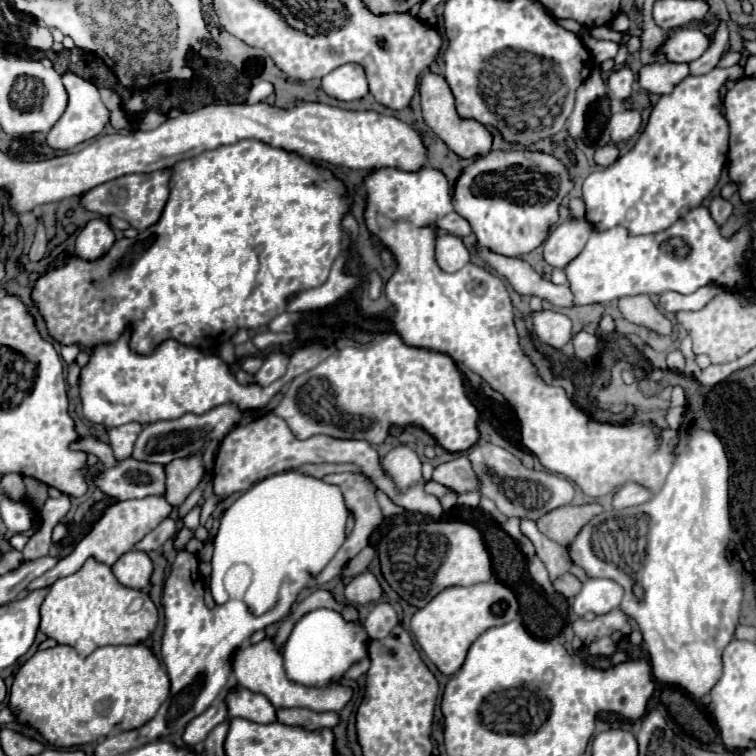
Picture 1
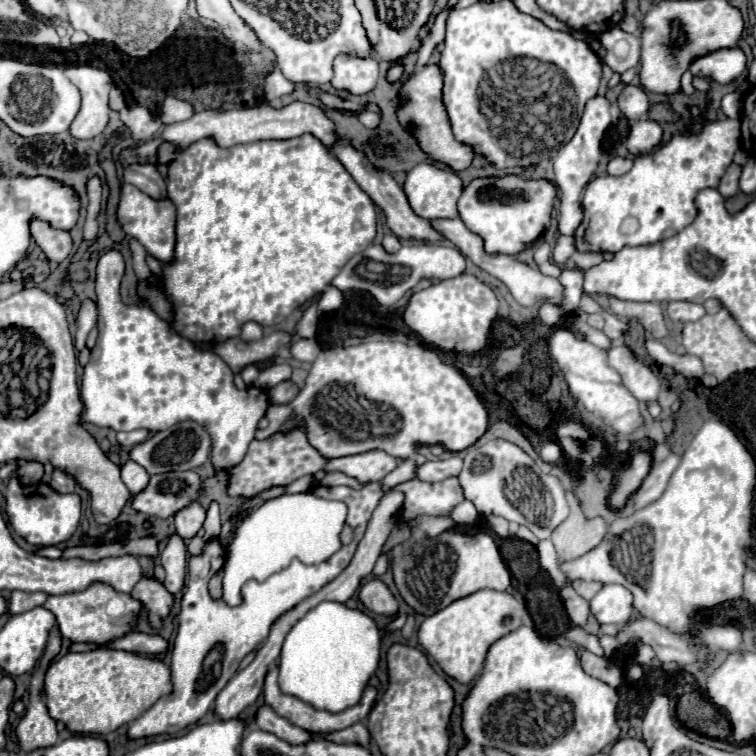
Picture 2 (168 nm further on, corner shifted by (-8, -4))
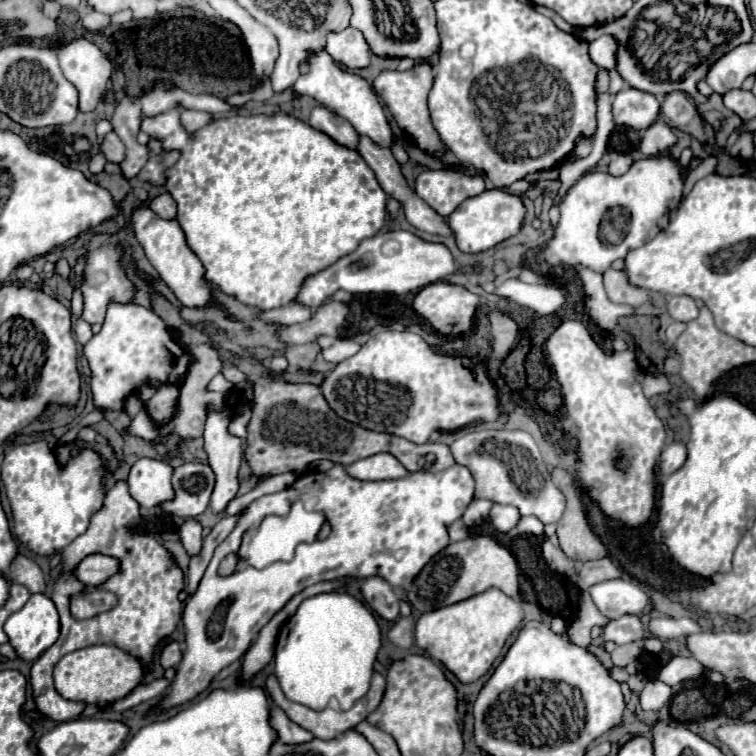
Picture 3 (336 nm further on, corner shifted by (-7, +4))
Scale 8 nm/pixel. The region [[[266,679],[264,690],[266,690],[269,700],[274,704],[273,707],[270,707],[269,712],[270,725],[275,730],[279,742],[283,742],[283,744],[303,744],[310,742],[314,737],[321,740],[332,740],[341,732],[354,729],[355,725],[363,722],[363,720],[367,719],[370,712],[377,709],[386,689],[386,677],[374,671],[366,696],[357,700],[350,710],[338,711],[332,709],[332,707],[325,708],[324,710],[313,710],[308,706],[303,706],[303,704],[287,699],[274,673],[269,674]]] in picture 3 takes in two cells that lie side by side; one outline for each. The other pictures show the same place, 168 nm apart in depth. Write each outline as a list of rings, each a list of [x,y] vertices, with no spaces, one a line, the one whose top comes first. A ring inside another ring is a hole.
[[[374,671],[370,688],[369,691],[366,692],[366,696],[357,700],[350,710],[338,711],[336,709],[332,709],[332,707],[325,708],[324,710],[313,710],[308,706],[303,706],[303,704],[287,699],[287,696],[283,693],[283,689],[280,687],[274,673],[269,674],[266,679],[267,680],[265,680],[264,683],[264,690],[266,690],[266,695],[268,695],[269,700],[272,701],[274,707],[279,707],[280,710],[283,710],[283,712],[287,714],[287,717],[290,718],[292,722],[295,722],[295,724],[301,728],[308,730],[308,732],[311,732],[315,738],[320,738],[321,740],[332,740],[341,732],[354,729],[355,725],[367,719],[369,713],[377,709],[377,706],[381,703],[386,689],[386,677],[383,677],[382,674]]]
[[[270,707],[269,715],[271,728],[275,730],[279,742],[283,742],[283,744],[303,744],[313,740],[314,736],[311,732],[292,722],[279,707]]]

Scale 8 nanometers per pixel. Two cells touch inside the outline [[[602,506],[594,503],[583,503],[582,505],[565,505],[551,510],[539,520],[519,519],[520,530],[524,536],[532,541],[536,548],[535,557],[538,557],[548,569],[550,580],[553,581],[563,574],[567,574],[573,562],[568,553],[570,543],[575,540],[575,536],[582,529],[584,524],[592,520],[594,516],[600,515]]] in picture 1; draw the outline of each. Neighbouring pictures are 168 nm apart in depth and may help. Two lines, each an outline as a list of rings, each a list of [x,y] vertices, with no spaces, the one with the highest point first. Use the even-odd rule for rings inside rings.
[[[594,503],[582,505],[565,505],[551,510],[543,518],[536,521],[541,534],[554,540],[561,546],[569,547],[584,524],[600,515],[602,506]]]
[[[519,519],[517,522],[520,524],[522,534],[534,544],[535,557],[538,557],[548,569],[550,580],[553,581],[563,574],[567,574],[573,565],[568,547],[561,546],[547,538],[545,534],[541,534],[535,520]]]

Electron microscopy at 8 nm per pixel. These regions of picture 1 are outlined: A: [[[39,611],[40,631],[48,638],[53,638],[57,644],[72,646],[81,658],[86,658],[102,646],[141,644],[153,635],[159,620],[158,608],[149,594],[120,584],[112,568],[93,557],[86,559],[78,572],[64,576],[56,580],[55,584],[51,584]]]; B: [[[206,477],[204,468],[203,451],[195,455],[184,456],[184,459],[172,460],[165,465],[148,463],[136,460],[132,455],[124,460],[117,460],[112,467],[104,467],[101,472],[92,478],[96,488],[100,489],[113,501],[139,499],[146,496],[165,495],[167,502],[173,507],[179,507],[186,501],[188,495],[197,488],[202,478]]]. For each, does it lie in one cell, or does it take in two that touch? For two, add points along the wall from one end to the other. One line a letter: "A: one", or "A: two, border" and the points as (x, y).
A: one
B: two, border (164, 465), (164, 480), (165, 494)

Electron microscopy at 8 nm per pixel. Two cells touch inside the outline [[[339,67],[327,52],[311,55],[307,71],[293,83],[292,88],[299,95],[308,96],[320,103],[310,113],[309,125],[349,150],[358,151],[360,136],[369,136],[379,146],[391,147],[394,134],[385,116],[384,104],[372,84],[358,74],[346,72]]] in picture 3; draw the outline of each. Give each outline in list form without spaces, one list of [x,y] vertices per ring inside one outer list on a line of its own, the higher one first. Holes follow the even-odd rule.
[[[327,52],[311,55],[307,71],[304,75],[299,75],[292,88],[295,88],[299,95],[317,100],[320,105],[330,108],[335,114],[350,122],[360,136],[369,136],[379,146],[391,147],[394,134],[385,116],[384,104],[375,93],[372,84],[358,74],[346,72],[339,67]]]
[[[322,105],[313,108],[308,123],[312,128],[327,134],[336,144],[358,151],[360,135],[350,122],[335,114],[330,108]]]

